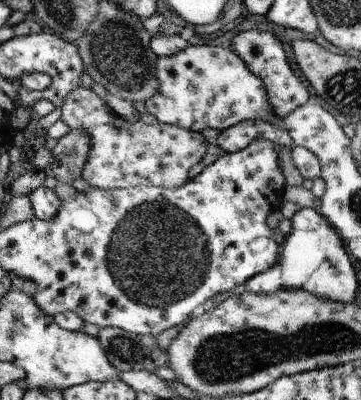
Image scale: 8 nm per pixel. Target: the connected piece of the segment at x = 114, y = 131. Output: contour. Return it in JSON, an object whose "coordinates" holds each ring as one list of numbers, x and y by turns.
{"coordinates":[[78,87,62,103,62,117,68,126,84,129,90,135,91,149,82,169,82,178,99,189,118,187,158,186,178,189,189,182,188,173,208,151,208,141,202,133,180,127,146,125,141,120,132,123,115,115,92,89]]}

